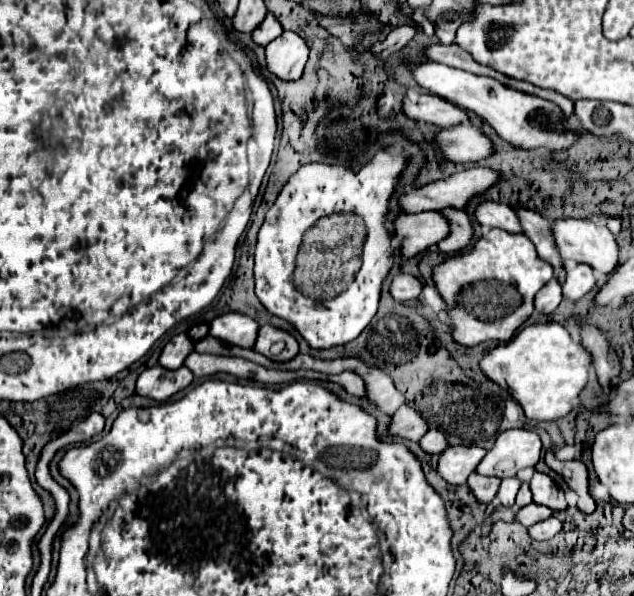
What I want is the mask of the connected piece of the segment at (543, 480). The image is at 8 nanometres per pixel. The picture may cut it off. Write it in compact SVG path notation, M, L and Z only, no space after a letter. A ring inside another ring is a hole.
M534 471L532 479L530 479L530 489L532 489L532 497L534 497L534 503L538 505L546 505L554 511L558 509L566 509L566 497L564 497L564 491L554 483L554 479L546 473L538 473Z

